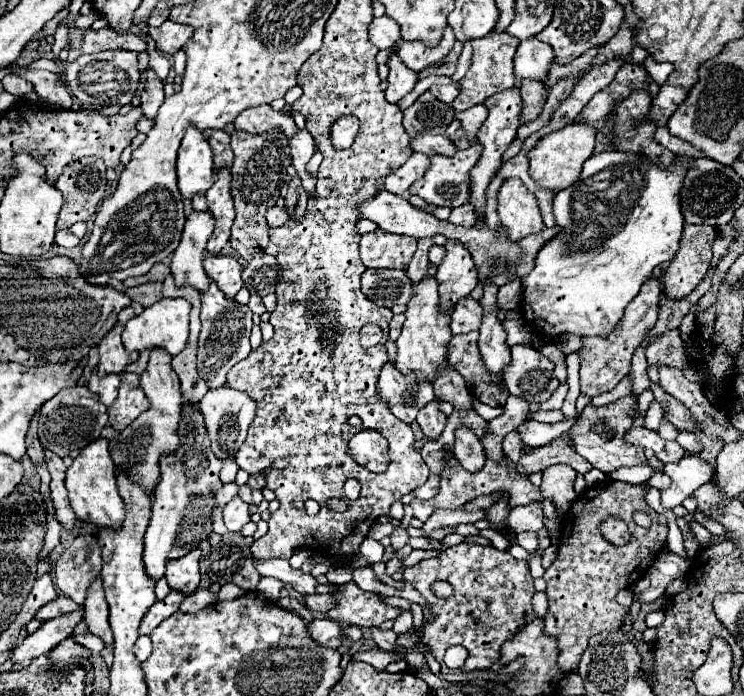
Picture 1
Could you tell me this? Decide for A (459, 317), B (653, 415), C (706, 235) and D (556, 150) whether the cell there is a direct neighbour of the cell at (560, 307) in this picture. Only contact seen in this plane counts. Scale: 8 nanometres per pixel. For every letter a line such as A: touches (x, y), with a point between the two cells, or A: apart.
A: apart
B: apart
C: touches (678, 246)
D: touches (578, 177)

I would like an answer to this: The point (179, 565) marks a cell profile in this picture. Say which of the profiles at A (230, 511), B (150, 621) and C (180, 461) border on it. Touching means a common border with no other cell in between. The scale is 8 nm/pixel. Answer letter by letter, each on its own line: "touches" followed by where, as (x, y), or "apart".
A: apart
B: touches (179, 592)
C: touches (176, 559)

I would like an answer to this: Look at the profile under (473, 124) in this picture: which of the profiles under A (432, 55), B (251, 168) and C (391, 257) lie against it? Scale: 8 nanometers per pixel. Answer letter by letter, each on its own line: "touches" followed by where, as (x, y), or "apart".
A: apart
B: apart
C: apart

